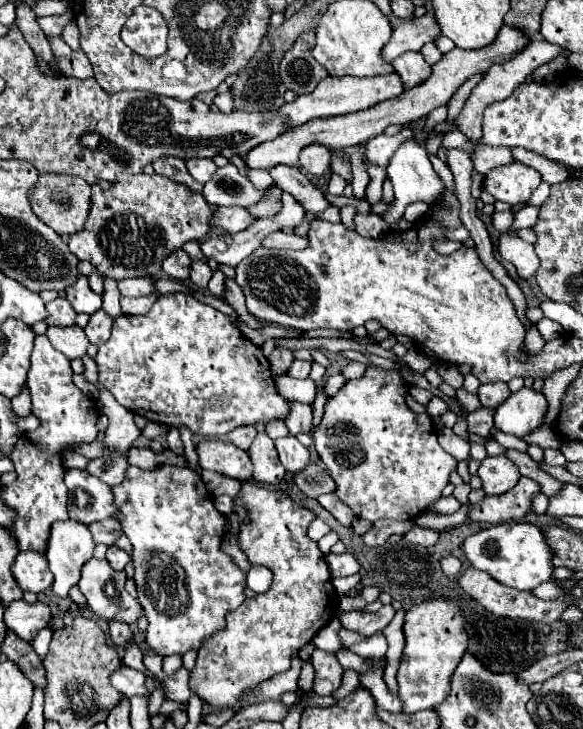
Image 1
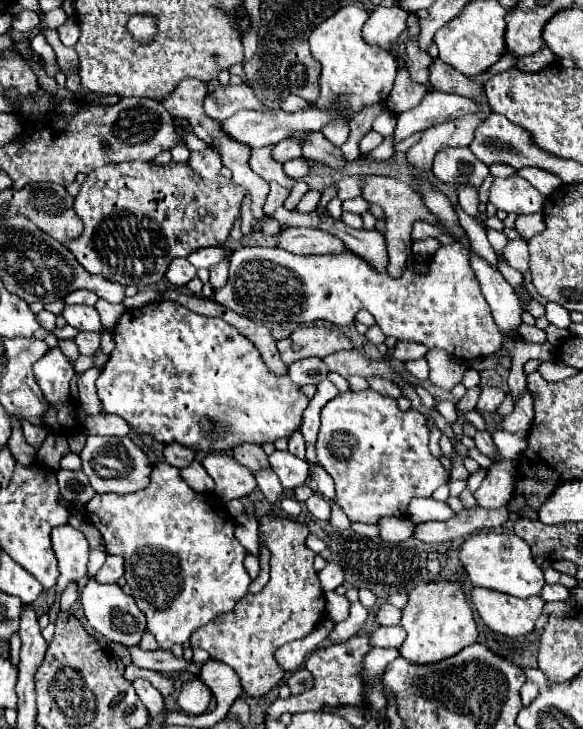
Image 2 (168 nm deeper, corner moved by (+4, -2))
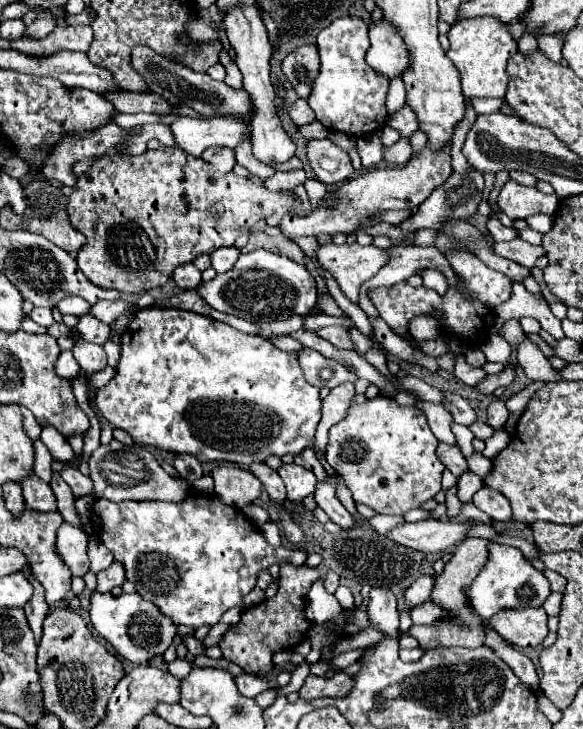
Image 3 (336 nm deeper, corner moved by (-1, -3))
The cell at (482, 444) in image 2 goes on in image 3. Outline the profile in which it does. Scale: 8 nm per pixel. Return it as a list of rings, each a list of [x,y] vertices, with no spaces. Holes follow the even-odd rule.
[[[475,420],[473,424],[471,424],[471,432],[475,434],[475,438],[481,438],[481,440],[487,440],[489,436],[493,436],[493,428],[489,426],[489,424],[485,424],[485,422],[479,422],[479,420]]]

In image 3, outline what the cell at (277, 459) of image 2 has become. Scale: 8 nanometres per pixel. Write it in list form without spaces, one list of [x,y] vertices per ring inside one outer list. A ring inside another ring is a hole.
[[[283,464],[279,476],[287,486],[287,500],[299,504],[309,494],[315,494],[315,474],[311,474],[307,468],[297,464]]]

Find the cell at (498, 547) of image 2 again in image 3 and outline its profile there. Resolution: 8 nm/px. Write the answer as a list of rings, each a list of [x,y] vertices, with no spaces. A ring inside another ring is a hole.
[[[491,542],[491,554],[487,560],[487,566],[479,572],[479,576],[473,580],[473,584],[465,590],[467,602],[473,608],[473,612],[481,620],[489,620],[493,614],[507,610],[507,608],[537,608],[545,602],[545,598],[551,594],[549,582],[543,576],[543,572],[535,570],[519,548],[505,546]]]

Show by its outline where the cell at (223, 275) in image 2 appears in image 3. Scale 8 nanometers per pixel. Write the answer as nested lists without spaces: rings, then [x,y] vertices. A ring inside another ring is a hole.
[[[233,246],[231,248],[219,248],[219,250],[215,250],[211,254],[211,266],[215,268],[217,274],[221,274],[221,272],[231,270],[233,264],[237,262],[237,258],[239,258],[239,250],[237,248],[233,248]]]

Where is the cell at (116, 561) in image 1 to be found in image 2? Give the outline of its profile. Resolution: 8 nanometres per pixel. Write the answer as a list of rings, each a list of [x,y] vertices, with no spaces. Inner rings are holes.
[[[108,555],[106,563],[96,575],[98,583],[116,583],[124,575],[124,561],[118,555]]]

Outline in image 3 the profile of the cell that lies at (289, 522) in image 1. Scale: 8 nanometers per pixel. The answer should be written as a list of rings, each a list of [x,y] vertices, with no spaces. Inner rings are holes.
[[[283,564],[281,566],[281,576],[279,576],[279,590],[271,600],[265,600],[257,606],[251,606],[243,610],[241,622],[233,626],[221,640],[219,648],[223,650],[223,658],[227,658],[233,664],[239,664],[245,668],[249,674],[255,676],[265,676],[273,668],[273,654],[285,648],[291,648],[299,644],[307,630],[309,622],[305,620],[305,604],[307,604],[307,592],[313,586],[313,582],[319,578],[319,572],[315,568],[307,566],[291,566]]]

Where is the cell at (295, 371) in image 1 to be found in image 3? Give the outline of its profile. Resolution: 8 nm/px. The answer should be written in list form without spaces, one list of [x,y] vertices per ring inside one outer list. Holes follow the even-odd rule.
[[[305,348],[299,352],[299,364],[305,372],[305,380],[317,388],[335,388],[343,382],[355,382],[357,378],[351,378],[347,374],[347,368],[331,358],[325,358],[321,352]]]

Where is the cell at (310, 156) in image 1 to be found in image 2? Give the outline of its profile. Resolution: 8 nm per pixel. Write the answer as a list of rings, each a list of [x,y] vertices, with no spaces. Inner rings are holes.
[[[298,157],[298,159],[290,159],[284,163],[284,169],[288,173],[288,177],[294,177],[294,179],[302,179],[304,175],[310,173],[310,165],[304,157]]]

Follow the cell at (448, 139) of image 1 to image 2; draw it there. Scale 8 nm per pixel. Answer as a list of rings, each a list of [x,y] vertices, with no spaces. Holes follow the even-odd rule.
[[[470,147],[440,149],[434,157],[432,171],[444,183],[454,183],[454,185],[468,183],[474,187],[478,187],[488,175],[488,167],[474,157]]]

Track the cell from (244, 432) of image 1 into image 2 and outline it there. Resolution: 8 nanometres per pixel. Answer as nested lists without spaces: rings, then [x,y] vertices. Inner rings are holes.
[[[244,443],[232,449],[232,455],[238,463],[242,463],[244,467],[248,467],[252,473],[256,473],[262,467],[268,467],[268,455],[262,451],[260,445],[256,443]]]

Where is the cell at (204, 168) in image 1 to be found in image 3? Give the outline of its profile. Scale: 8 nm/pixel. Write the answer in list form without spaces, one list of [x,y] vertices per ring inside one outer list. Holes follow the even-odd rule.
[[[225,146],[207,148],[201,158],[203,158],[205,162],[217,166],[221,172],[231,172],[233,166],[237,164],[237,162],[235,162],[235,150],[233,150],[233,148],[225,148]]]

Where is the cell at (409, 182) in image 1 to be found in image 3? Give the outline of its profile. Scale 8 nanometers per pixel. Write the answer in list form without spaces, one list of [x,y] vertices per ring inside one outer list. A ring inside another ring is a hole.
[[[509,320],[509,322],[501,328],[499,334],[501,334],[509,344],[521,344],[521,340],[523,340],[523,330],[521,330],[519,320]]]

